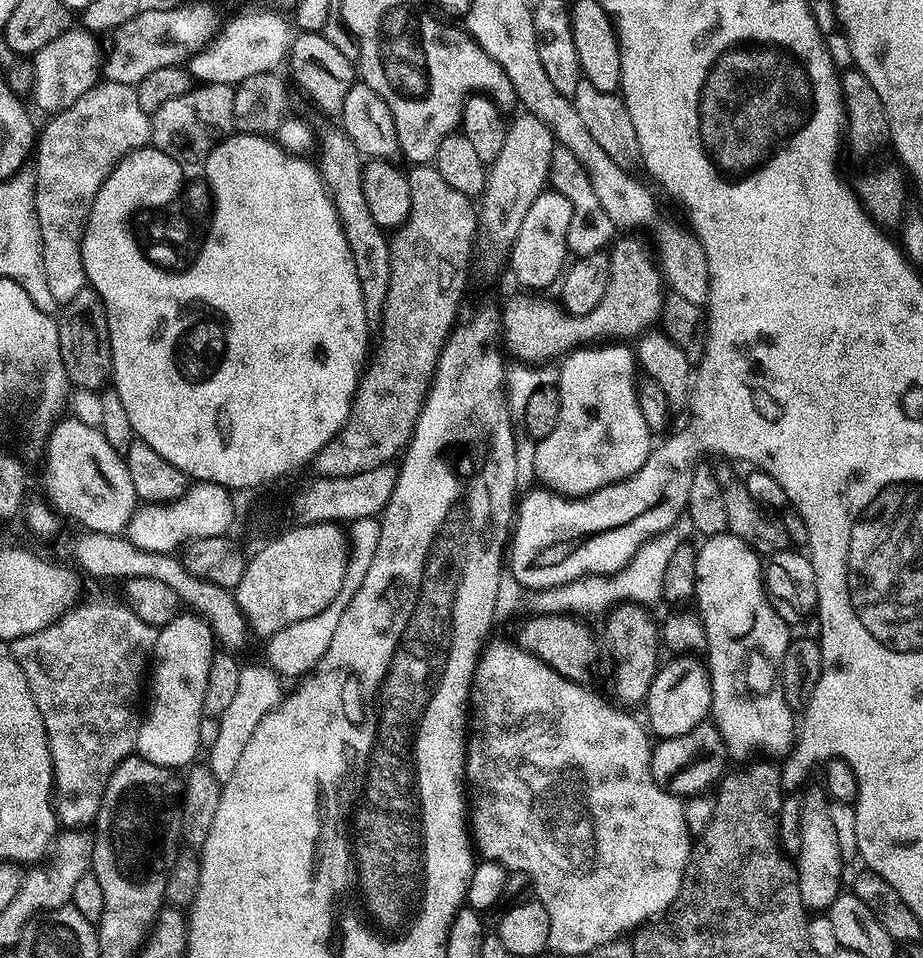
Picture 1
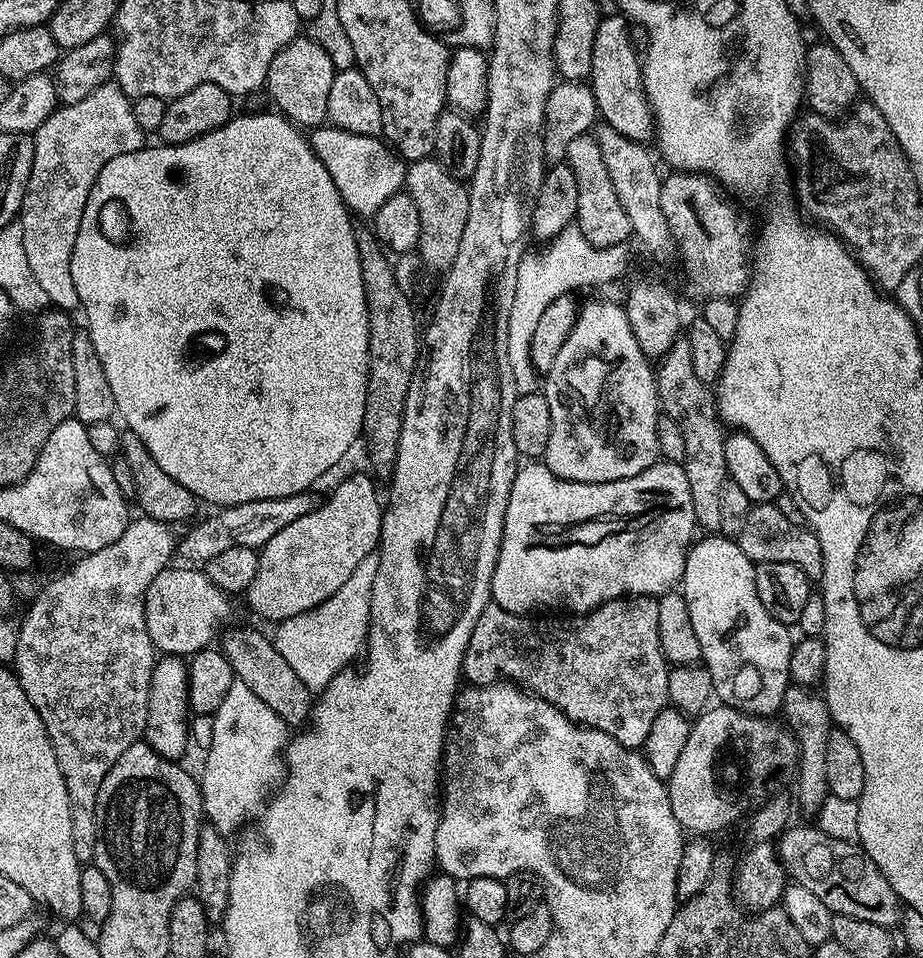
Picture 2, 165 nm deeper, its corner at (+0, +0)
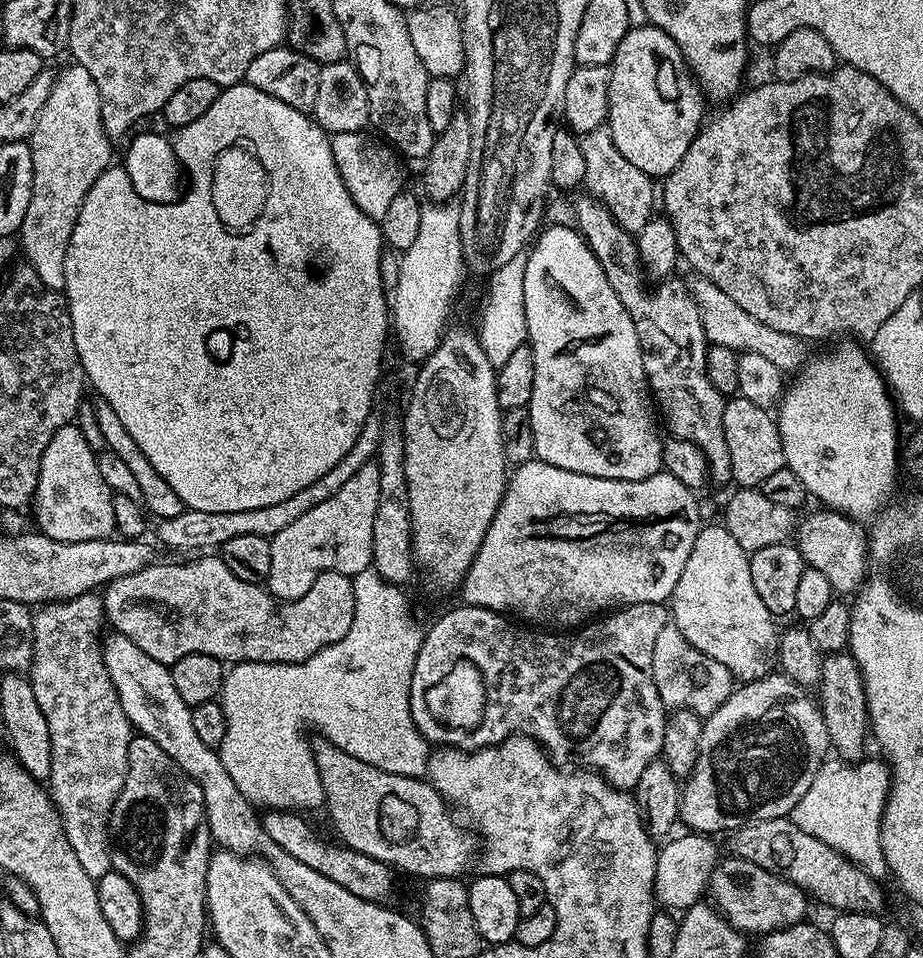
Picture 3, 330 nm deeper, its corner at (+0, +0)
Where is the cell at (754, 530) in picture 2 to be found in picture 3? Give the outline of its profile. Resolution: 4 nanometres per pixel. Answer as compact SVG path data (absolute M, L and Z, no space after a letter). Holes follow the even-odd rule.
M819 510L799 521L794 533L794 543L802 554L805 565L814 570L822 570L830 578L833 593L855 593L866 576L866 544L856 533L857 525L843 512Z

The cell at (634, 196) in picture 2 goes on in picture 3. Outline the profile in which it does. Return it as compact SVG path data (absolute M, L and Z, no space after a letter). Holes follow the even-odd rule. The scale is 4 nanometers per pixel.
M695 274L689 275L689 277L686 280L688 293L698 306L702 318L702 330L706 334L709 344L730 346L737 354L741 352L762 354L762 358L774 362L774 366L778 366L778 370L785 374L796 374L804 368L809 359L809 345L799 336L786 334L782 330L774 330L770 326L762 326L762 322L758 322L758 318L750 318L750 314L746 314L746 310L742 310L742 306L738 306L738 302L734 302L734 298L722 294L722 290L718 290L718 286L714 286L714 282Z

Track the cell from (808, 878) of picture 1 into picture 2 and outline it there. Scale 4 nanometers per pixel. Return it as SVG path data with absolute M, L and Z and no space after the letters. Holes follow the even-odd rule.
M790 686L784 695L783 719L800 747L800 763L794 777L794 800L804 812L819 813L824 799L829 796L826 782L826 742L834 730L832 718L823 695L808 686ZM788 719L788 720L787 720Z

